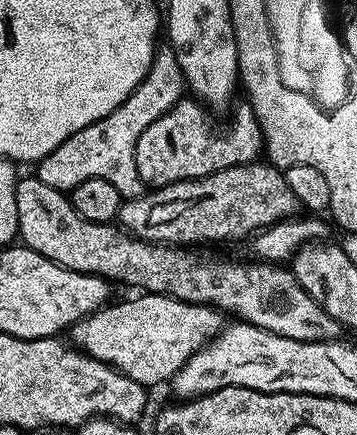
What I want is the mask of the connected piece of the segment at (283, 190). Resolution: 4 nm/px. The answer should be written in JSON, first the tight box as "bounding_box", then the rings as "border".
{"bounding_box":[116,162,298,246],"border":[[[254,162],[231,166],[207,174],[198,180],[175,182],[162,188],[153,188],[140,196],[122,199],[116,223],[130,236],[137,240],[146,240],[148,244],[205,246],[201,244],[207,243],[208,240],[237,240],[245,235],[248,237],[263,228],[269,228],[272,224],[278,224],[281,220],[296,217],[298,212],[297,199],[287,186],[284,171],[268,162]]]}

